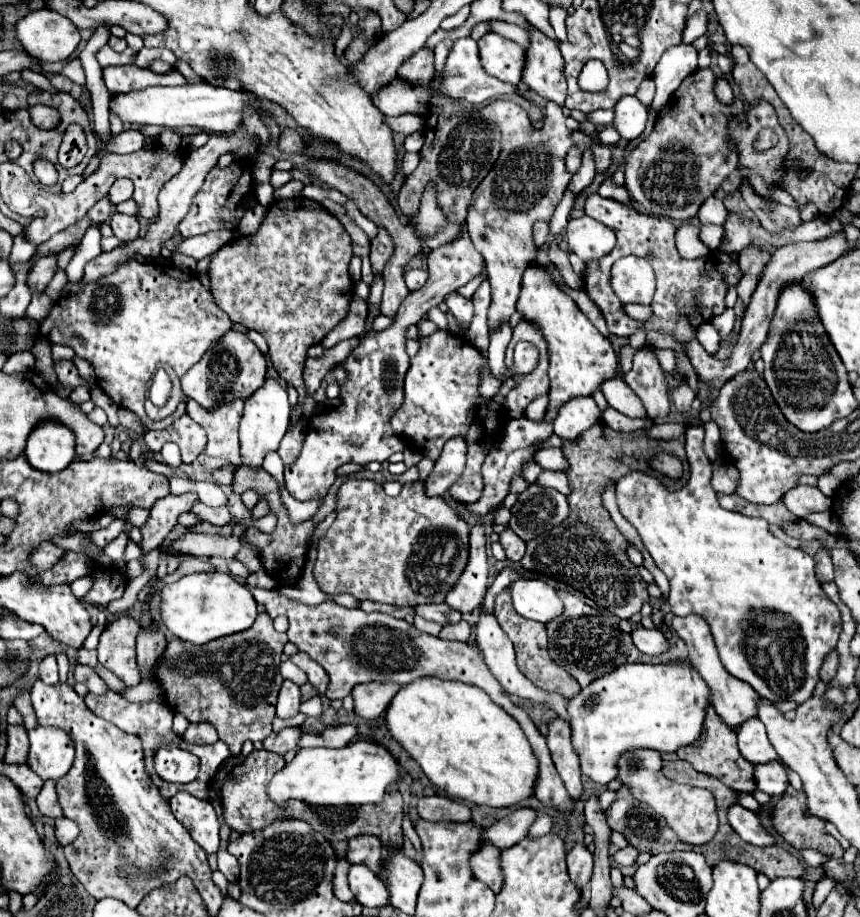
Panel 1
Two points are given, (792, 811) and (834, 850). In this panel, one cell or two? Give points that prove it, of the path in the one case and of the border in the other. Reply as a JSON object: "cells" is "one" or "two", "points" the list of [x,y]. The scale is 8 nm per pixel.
{"cells":"one","points":[[811,832]]}

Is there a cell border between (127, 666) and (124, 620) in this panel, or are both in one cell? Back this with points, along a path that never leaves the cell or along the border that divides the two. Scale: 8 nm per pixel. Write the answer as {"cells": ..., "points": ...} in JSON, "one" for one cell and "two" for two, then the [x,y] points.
{"cells":"one","points":[[125,666]]}

